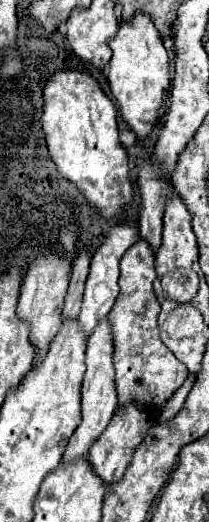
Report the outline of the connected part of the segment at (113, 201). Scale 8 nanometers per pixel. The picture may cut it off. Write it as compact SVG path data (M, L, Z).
M57 70L49 74L43 88L43 134L49 156L61 176L73 182L103 216L117 216L121 206L133 198L127 154L119 142L117 110L99 82L81 70Z

